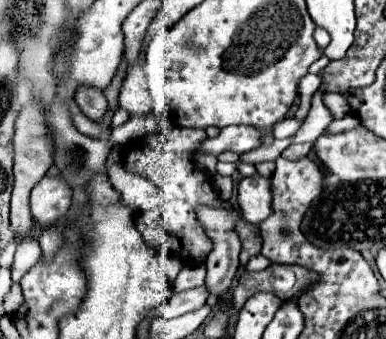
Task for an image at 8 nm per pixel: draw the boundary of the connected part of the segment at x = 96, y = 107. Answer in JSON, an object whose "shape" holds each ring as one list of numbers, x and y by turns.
{"shape":[[78,86,76,102,82,108,82,112,86,116,90,116,90,120,100,120,108,108,108,102,106,102,102,90,88,88,88,86]]}

